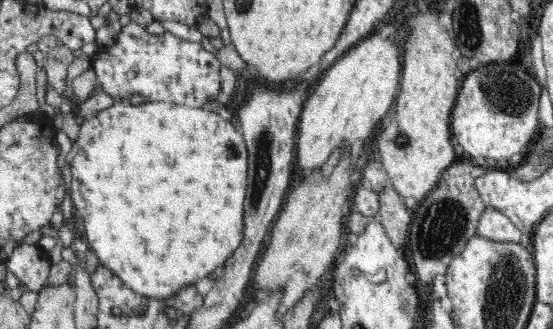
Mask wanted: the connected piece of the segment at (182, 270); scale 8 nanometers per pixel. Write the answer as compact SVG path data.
M153 101L132 105L128 102L114 103L94 117L81 119L77 141L77 153L73 157L71 170L72 200L77 216L85 227L89 249L95 252L98 262L112 271L135 293L151 299L167 299L199 279L205 279L223 269L225 261L243 241L243 205L247 193L247 146L243 134L237 133L231 121L205 109L181 105L174 101Z

